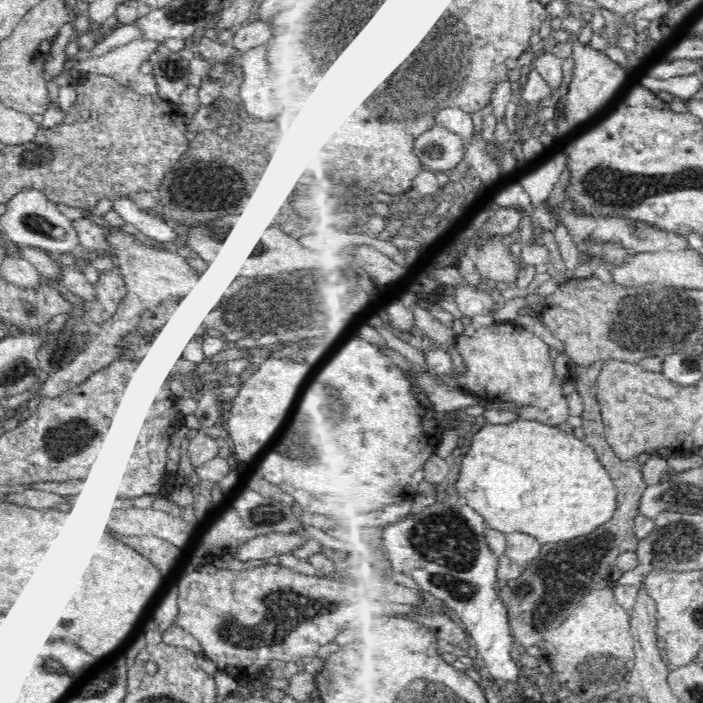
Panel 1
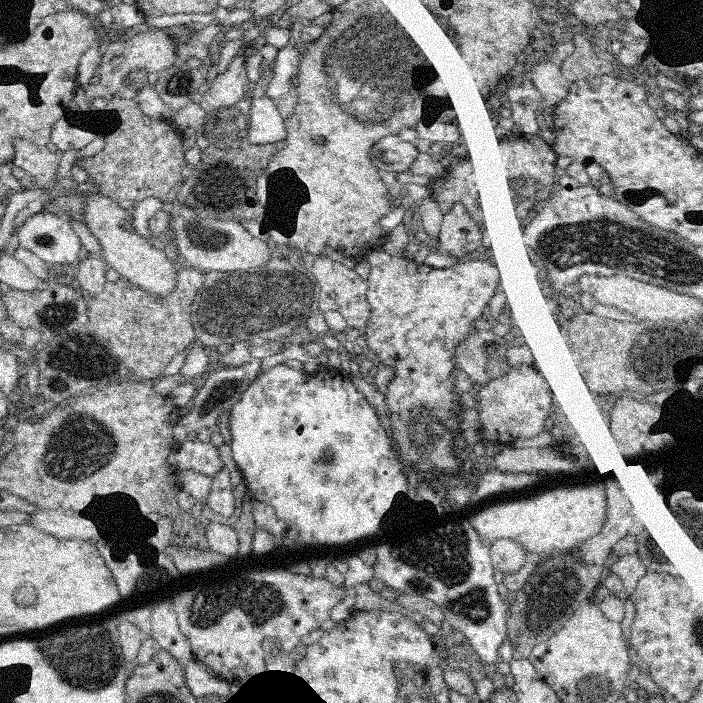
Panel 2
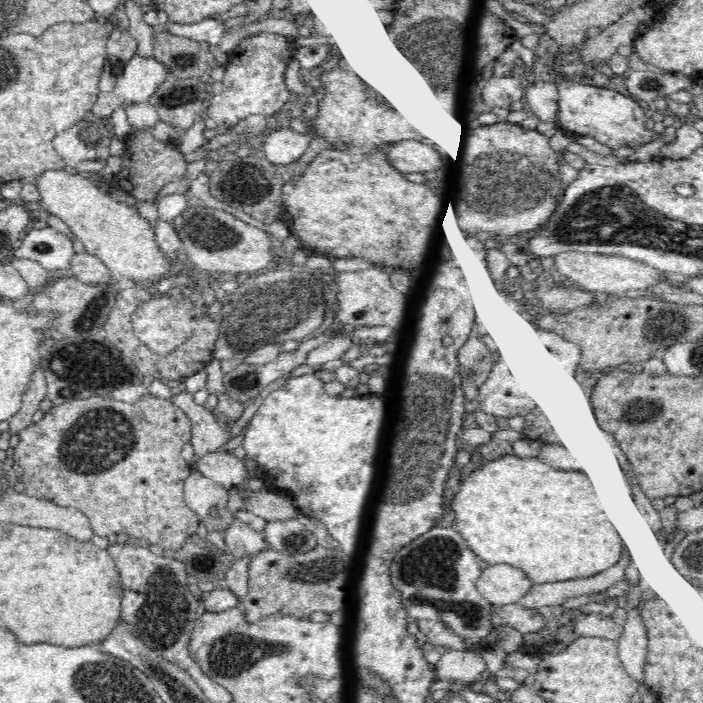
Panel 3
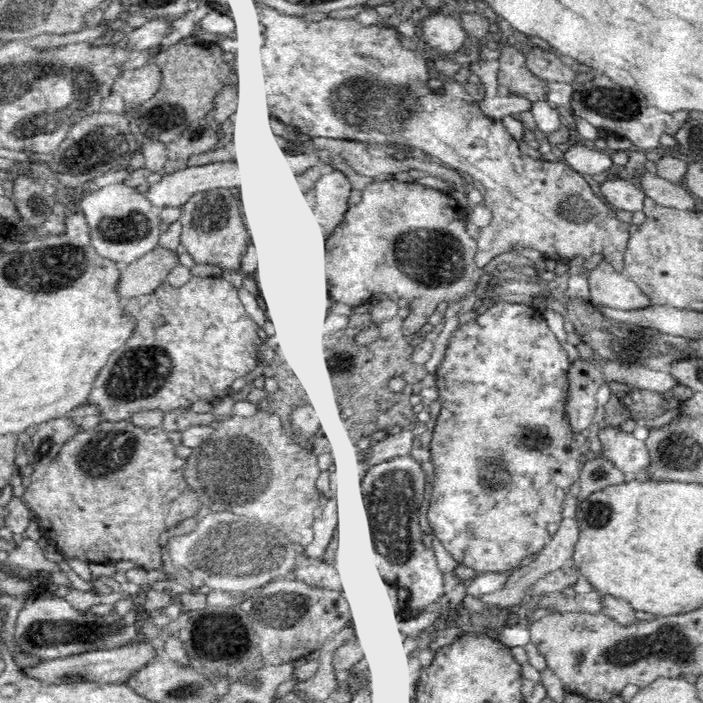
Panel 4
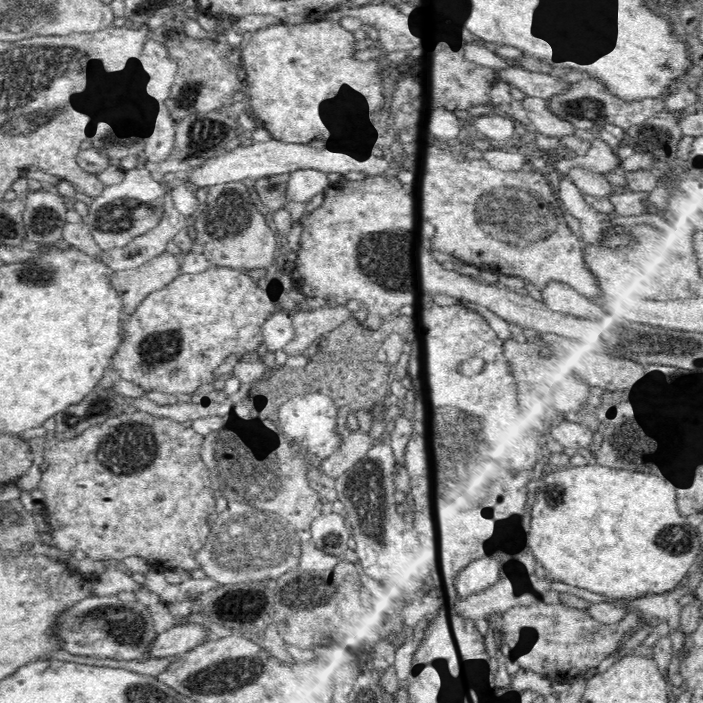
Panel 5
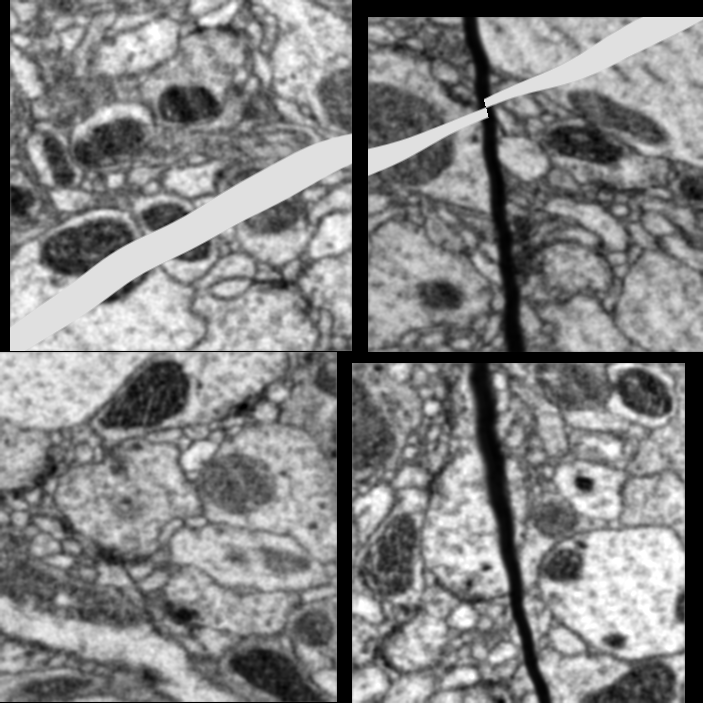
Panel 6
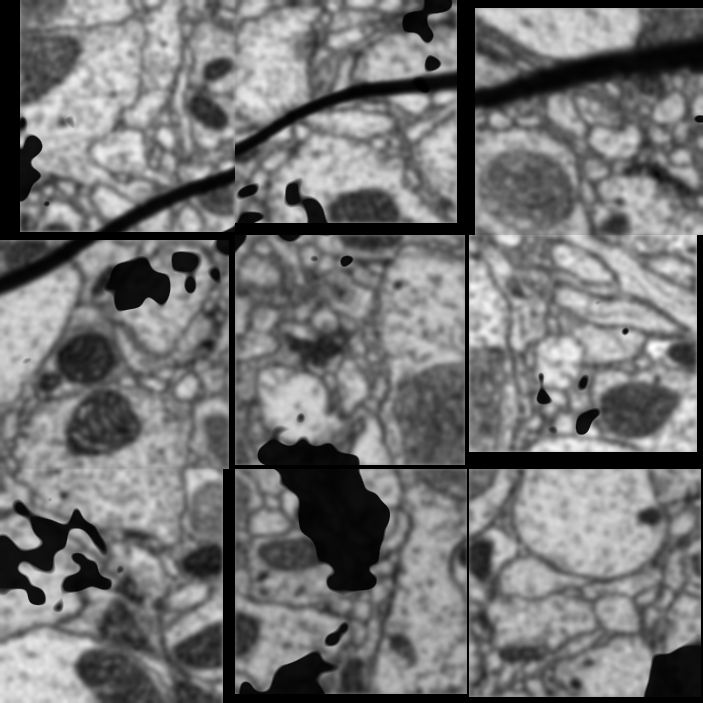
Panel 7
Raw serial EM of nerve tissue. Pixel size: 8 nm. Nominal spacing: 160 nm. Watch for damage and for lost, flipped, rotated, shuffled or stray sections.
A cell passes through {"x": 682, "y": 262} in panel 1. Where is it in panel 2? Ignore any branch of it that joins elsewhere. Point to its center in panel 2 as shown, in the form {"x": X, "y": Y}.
{"x": 649, "y": 302}

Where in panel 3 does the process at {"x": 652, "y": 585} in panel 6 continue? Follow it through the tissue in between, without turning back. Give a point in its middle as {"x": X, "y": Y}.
{"x": 551, "y": 522}

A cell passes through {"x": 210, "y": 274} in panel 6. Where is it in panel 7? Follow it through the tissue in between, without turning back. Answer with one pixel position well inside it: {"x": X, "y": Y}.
{"x": 104, "y": 260}

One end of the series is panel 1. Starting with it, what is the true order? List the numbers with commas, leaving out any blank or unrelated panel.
1, 2, 3, 7, 5, 4, 6

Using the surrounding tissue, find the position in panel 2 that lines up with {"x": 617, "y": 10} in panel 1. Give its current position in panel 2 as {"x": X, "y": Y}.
{"x": 610, "y": 4}

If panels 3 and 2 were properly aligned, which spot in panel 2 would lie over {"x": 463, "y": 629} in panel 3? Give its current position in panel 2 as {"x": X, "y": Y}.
{"x": 483, "y": 618}

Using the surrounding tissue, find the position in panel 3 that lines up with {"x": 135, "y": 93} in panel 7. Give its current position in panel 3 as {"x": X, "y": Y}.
{"x": 106, "y": 99}

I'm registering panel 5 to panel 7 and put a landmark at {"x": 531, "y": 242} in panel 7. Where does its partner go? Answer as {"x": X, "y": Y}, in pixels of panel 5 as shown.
{"x": 520, "y": 281}

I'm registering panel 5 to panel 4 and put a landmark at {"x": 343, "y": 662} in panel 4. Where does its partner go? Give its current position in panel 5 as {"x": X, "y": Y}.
{"x": 382, "y": 648}

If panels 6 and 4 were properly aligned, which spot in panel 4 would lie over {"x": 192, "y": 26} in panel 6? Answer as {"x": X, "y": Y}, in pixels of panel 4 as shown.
{"x": 173, "y": 51}

